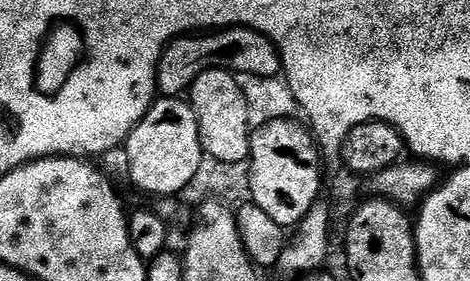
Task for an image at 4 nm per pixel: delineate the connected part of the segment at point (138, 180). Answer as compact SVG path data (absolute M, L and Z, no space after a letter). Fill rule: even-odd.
M160 97L158 100L152 101L146 116L132 128L130 136L127 137L126 150L127 170L131 173L131 182L137 189L144 190L147 194L163 194L159 196L175 196L171 194L181 193L194 180L199 165L205 162L197 120L190 101L184 100L182 97Z

